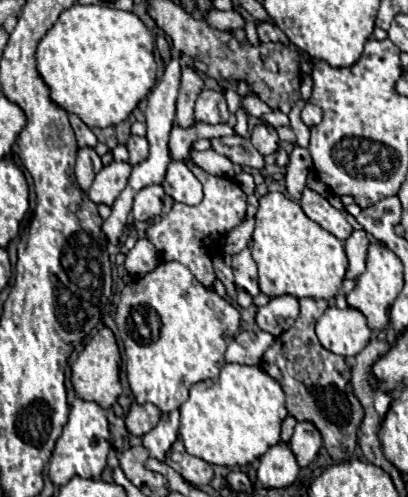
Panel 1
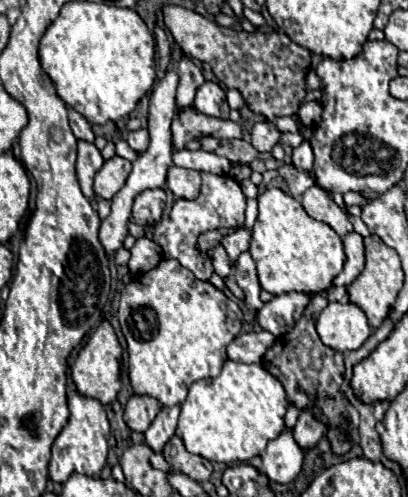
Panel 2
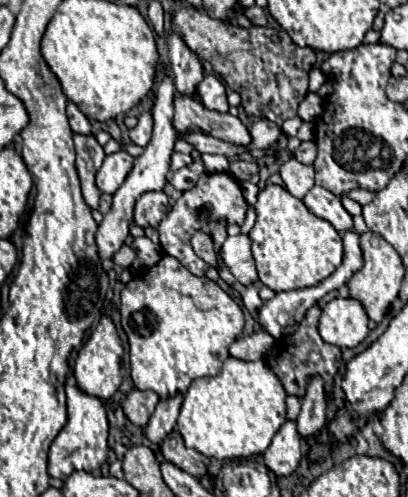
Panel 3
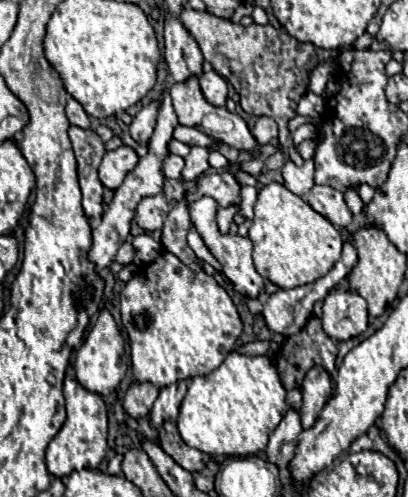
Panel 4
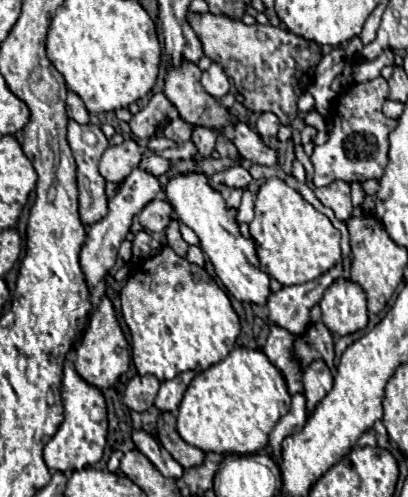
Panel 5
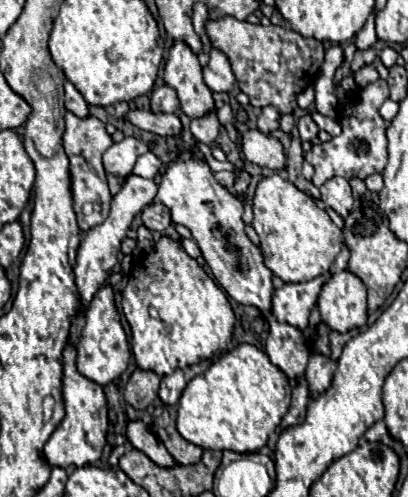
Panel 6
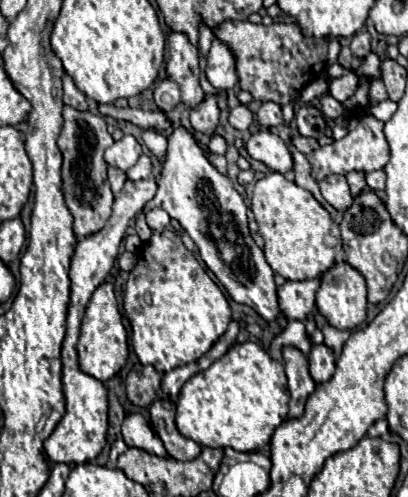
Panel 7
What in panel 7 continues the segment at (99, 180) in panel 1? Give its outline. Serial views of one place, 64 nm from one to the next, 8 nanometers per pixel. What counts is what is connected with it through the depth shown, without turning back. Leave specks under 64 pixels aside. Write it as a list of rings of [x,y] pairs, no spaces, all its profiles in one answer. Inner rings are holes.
[[[126,134],[122,140],[114,142],[106,150],[104,158],[110,166],[118,166],[120,170],[128,170],[130,166],[136,164],[140,154],[142,154],[142,146],[138,144],[138,140],[132,134]]]

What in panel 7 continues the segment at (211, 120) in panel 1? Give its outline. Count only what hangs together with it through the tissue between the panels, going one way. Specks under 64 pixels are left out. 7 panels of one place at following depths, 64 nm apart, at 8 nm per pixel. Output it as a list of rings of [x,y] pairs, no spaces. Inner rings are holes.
[[[218,38],[212,40],[212,48],[208,52],[206,76],[216,90],[228,90],[238,82],[236,58],[232,50]]]

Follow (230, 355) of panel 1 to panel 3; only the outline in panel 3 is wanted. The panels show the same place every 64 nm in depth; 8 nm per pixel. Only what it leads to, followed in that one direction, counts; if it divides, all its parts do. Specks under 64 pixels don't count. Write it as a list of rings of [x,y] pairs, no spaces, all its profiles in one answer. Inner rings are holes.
[[[254,332],[252,336],[242,336],[230,346],[230,354],[240,360],[262,360],[274,346],[274,338],[268,332]]]

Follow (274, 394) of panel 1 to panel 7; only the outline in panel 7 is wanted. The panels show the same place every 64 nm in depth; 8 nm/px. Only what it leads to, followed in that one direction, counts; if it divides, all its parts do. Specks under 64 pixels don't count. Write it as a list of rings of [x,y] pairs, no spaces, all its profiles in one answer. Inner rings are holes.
[[[244,342],[232,346],[222,358],[212,362],[204,372],[194,374],[180,390],[176,404],[176,426],[182,436],[194,440],[200,446],[210,448],[234,448],[240,452],[252,452],[266,446],[272,438],[276,426],[288,416],[288,382],[282,362],[274,360],[264,348],[254,342]]]

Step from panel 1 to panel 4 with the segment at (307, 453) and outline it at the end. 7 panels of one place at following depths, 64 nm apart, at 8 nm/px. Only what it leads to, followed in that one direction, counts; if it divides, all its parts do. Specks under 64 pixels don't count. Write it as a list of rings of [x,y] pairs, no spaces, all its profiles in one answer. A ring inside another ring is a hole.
[[[314,366],[308,370],[304,382],[302,382],[302,416],[304,416],[304,428],[310,428],[320,414],[320,408],[324,408],[328,396],[332,390],[332,378],[322,366]]]

